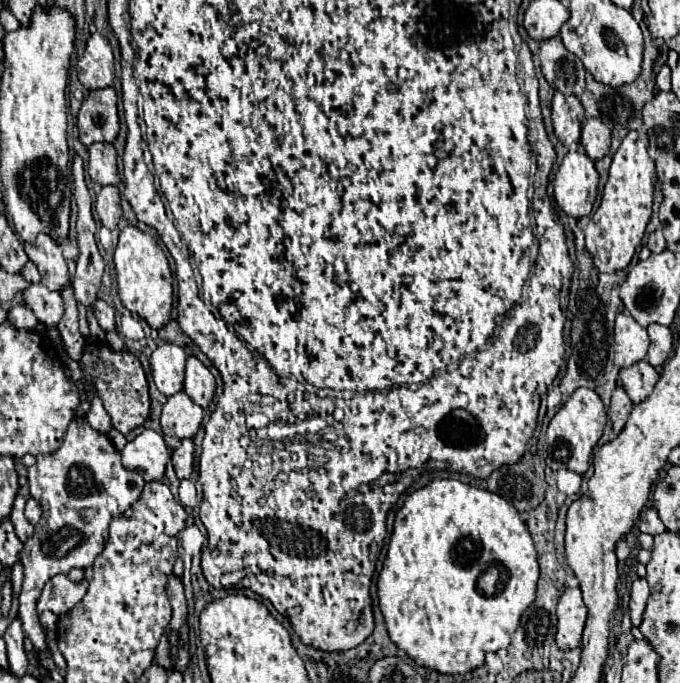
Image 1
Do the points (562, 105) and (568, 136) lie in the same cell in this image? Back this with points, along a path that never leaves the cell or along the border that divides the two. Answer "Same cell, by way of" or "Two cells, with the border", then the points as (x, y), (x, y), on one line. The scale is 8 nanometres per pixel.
Same cell, by way of (568, 121)

